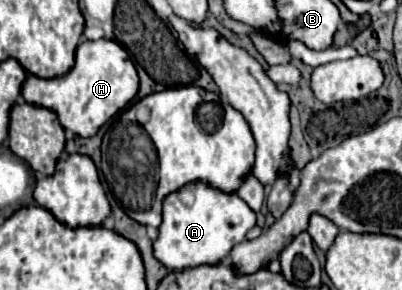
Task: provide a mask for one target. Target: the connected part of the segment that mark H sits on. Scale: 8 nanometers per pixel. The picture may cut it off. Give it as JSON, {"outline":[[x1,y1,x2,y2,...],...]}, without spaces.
{"outline":[[108,38,80,42,76,48,76,64,72,66,72,70,68,74,58,76,58,78,48,78,48,80,28,74,22,84,22,96,26,102,30,102,34,106,44,106,44,108,56,112,60,118,60,124,78,136,96,134,96,130,104,122,108,122,108,118,112,118,112,114,116,114,118,110,122,110,124,106,130,104,130,100,136,96,136,92,138,92,138,72,132,64,128,52,118,42,108,40]]}

